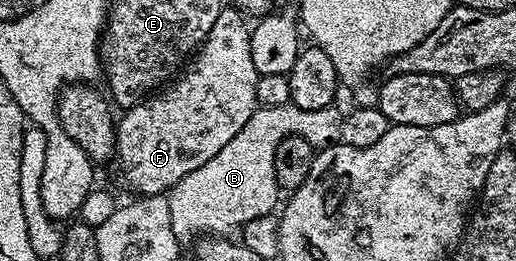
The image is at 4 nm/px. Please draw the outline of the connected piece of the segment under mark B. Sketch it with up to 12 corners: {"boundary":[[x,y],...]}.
{"boundary":[[257,107],[168,189],[177,241],[269,215],[287,136],[340,140],[335,107]]}

